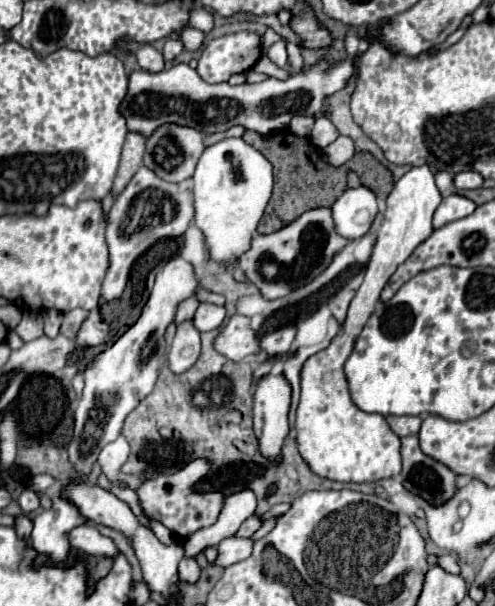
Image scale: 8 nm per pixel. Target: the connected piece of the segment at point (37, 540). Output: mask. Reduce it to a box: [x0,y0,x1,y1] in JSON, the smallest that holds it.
[28,493,88,563]

